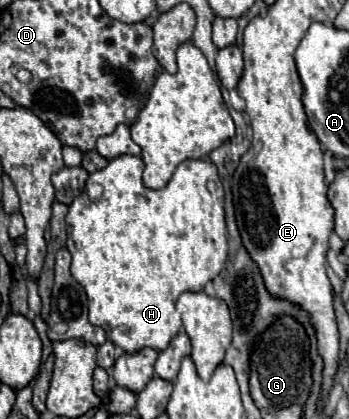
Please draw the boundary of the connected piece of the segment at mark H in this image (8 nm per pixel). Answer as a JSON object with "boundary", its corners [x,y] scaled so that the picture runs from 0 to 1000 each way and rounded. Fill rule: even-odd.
{"boundary":[[[341,370],[330,379],[318,379],[307,389],[301,403],[261,413],[244,439],[249,446],[252,470],[226,465],[203,489],[198,489],[198,508],[186,518],[186,537],[192,537],[192,594],[209,613],[203,628],[203,652],[209,661],[238,680],[249,714],[255,714],[255,766],[278,780],[295,780],[307,804],[341,823],[358,842],[387,842],[410,828],[438,828],[450,838],[479,833],[484,814],[513,795],[519,785],[519,752],[501,737],[507,709],[524,695],[576,695],[587,685],[593,671],[616,666],[628,656],[628,647],[645,632],[650,618],[650,542],[645,542],[645,499],[639,499],[639,442],[628,427],[625,406],[605,384],[587,379],[536,379],[524,389],[513,389],[513,399],[501,403],[490,432],[467,446],[467,451],[427,451],[410,442],[404,427],[404,408],[410,408],[410,384],[404,375],[381,375],[381,370]]]}

